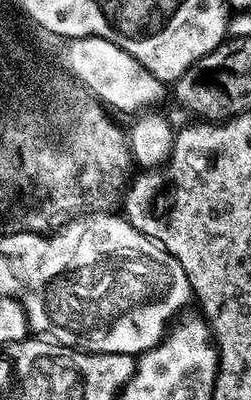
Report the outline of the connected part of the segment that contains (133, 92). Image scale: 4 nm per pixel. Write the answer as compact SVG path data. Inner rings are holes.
M98 36L70 39L65 46L62 68L72 69L82 79L83 86L100 92L102 102L121 112L136 113L146 106L153 106L163 88L162 81L155 79L133 56L115 46L115 42L107 42L107 38Z

